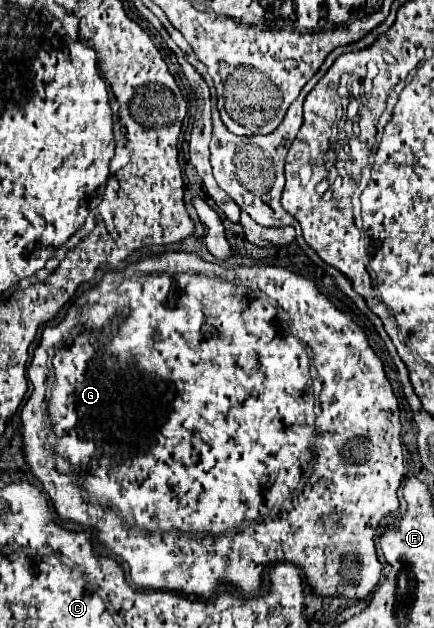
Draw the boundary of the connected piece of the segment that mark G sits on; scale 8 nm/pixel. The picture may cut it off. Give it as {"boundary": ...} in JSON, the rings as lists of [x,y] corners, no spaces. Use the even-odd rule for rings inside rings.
{"boundary":[[[165,252],[165,254],[163,254],[163,256],[157,256],[157,258],[145,258],[145,260],[141,260],[141,262],[137,262],[137,264],[131,264],[131,272],[137,272],[137,274],[133,274],[133,276],[131,276],[131,278],[127,278],[127,280],[123,280],[123,282],[121,282],[121,284],[119,284],[119,286],[117,286],[117,290],[113,290],[113,292],[109,292],[109,294],[103,294],[103,296],[101,296],[101,302],[97,302],[97,304],[93,304],[93,306],[91,306],[91,308],[89,308],[89,306],[85,306],[85,308],[83,308],[83,320],[81,320],[81,324],[79,324],[79,326],[75,326],[75,324],[77,324],[77,318],[75,318],[75,316],[73,316],[73,318],[67,318],[67,320],[65,320],[65,322],[63,322],[63,324],[59,324],[59,326],[52,326],[52,327],[51,327],[51,326],[46,326],[46,327],[45,327],[45,328],[44,328],[44,330],[43,330],[43,332],[42,332],[42,337],[41,337],[41,340],[40,340],[40,343],[39,343],[39,345],[38,345],[38,346],[37,346],[37,350],[34,350],[34,353],[33,353],[33,360],[31,360],[31,364],[29,364],[29,370],[27,370],[27,372],[29,372],[29,374],[31,374],[31,382],[33,382],[33,394],[31,394],[31,398],[29,398],[29,400],[27,400],[27,404],[25,404],[25,406],[23,406],[23,412],[21,412],[21,420],[23,420],[23,428],[25,428],[25,434],[23,434],[23,436],[25,436],[25,440],[23,440],[23,442],[25,442],[25,458],[27,458],[27,462],[29,462],[29,466],[31,466],[31,470],[33,470],[33,474],[35,474],[35,476],[37,476],[37,478],[39,478],[39,480],[41,480],[41,482],[43,482],[43,488],[45,488],[45,492],[47,492],[47,494],[49,494],[49,498],[51,498],[51,500],[53,500],[53,506],[55,506],[55,510],[57,510],[57,514],[59,514],[59,516],[61,516],[61,518],[65,518],[65,520],[75,520],[75,522],[79,522],[79,524],[83,524],[83,526],[87,526],[87,528],[93,528],[93,530],[95,530],[95,532],[97,532],[97,536],[99,536],[99,540],[101,540],[101,542],[103,542],[103,544],[105,544],[105,546],[107,546],[107,548],[109,548],[109,550],[111,550],[111,552],[113,552],[113,554],[117,554],[117,556],[121,556],[121,558],[123,558],[123,560],[125,560],[125,562],[127,562],[127,564],[129,564],[129,576],[131,576],[131,580],[133,580],[133,584],[135,584],[135,586],[137,586],[137,588],[139,588],[139,590],[141,590],[141,588],[151,588],[151,590],[181,590],[181,592],[187,592],[187,594],[199,594],[199,596],[211,596],[211,594],[213,594],[213,592],[215,592],[215,588],[217,588],[217,586],[219,586],[219,584],[221,584],[221,582],[227,582],[227,584],[233,584],[233,586],[235,586],[235,588],[239,588],[239,590],[241,590],[241,592],[245,592],[245,594],[257,594],[257,592],[259,592],[259,584],[261,584],[261,570],[263,570],[263,568],[265,568],[265,566],[267,566],[267,564],[269,564],[269,562],[291,562],[291,564],[295,564],[295,566],[301,566],[301,568],[303,568],[303,572],[307,572],[307,574],[309,574],[309,584],[311,584],[311,586],[313,586],[313,590],[315,590],[315,594],[317,594],[317,596],[335,596],[335,594],[337,594],[337,596],[347,596],[347,598],[355,598],[355,600],[365,600],[365,598],[367,598],[367,596],[369,596],[369,594],[371,594],[371,592],[373,592],[373,590],[375,590],[375,586],[377,586],[377,584],[379,584],[379,580],[381,580],[381,570],[383,570],[383,566],[381,566],[381,564],[379,564],[379,560],[377,560],[377,554],[375,554],[375,540],[373,540],[373,538],[375,538],[375,532],[377,532],[377,524],[379,524],[379,522],[381,522],[381,518],[383,518],[383,516],[385,516],[385,514],[395,514],[395,512],[397,512],[397,508],[399,508],[399,500],[397,500],[397,488],[399,488],[399,484],[401,484],[401,478],[403,478],[403,452],[401,452],[401,424],[399,424],[399,404],[397,404],[397,398],[395,398],[395,394],[393,394],[393,388],[391,388],[391,384],[389,384],[389,380],[387,380],[387,378],[385,378],[385,372],[383,372],[383,364],[381,364],[381,360],[379,360],[379,358],[377,358],[377,354],[375,354],[375,352],[373,352],[373,350],[371,350],[371,346],[369,346],[369,342],[367,342],[367,338],[365,338],[365,332],[363,332],[363,330],[361,330],[361,328],[359,328],[359,326],[357,326],[357,324],[355,324],[355,322],[353,322],[353,320],[351,320],[351,318],[349,318],[349,316],[347,316],[347,314],[343,314],[343,312],[339,312],[339,310],[337,310],[337,308],[335,308],[335,306],[333,306],[333,304],[331,304],[331,302],[329,302],[329,300],[327,300],[327,298],[325,298],[325,296],[323,296],[323,294],[321,294],[321,292],[319,292],[319,290],[317,290],[317,286],[315,286],[315,284],[313,284],[313,282],[311,282],[311,280],[307,280],[307,278],[303,278],[303,276],[299,276],[299,274],[293,274],[293,272],[289,272],[289,270],[287,270],[287,268],[281,268],[281,266],[269,266],[269,264],[263,264],[263,266],[243,266],[243,268],[235,268],[235,270],[233,270],[233,268],[229,268],[229,270],[225,270],[225,268],[221,268],[221,266],[217,266],[217,264],[209,264],[209,262],[205,262],[205,260],[201,260],[201,258],[199,258],[199,256],[197,256],[197,254],[187,254],[187,252]],[[71,326],[75,326],[75,328],[73,328],[73,330],[71,330],[71,332],[69,332],[69,334],[67,334],[67,344],[65,344],[65,348],[63,348],[63,350],[59,350],[59,352],[57,352],[57,354],[55,354],[55,358],[53,358],[53,374],[55,374],[55,388],[53,388],[53,392],[51,392],[51,402],[49,402],[49,416],[51,416],[51,422],[53,422],[53,424],[55,424],[55,426],[53,426],[53,428],[55,428],[55,434],[57,434],[57,446],[55,446],[55,448],[57,448],[57,450],[53,450],[53,456],[55,456],[55,458],[51,458],[51,450],[47,450],[47,398],[45,398],[45,392],[47,392],[47,366],[43,366],[43,362],[47,362],[47,359],[49,359],[49,356],[48,356],[48,353],[47,353],[47,349],[49,349],[49,348],[50,348],[50,347],[54,347],[54,346],[57,346],[57,347],[59,347],[59,346],[60,346],[60,345],[61,345],[61,344],[62,344],[62,342],[63,342],[63,332],[67,332],[67,330],[69,330],[69,328],[71,328]],[[313,442],[317,442],[317,462],[315,462],[315,466],[313,466],[313,472],[311,472],[311,476],[309,476],[309,480],[307,480],[307,486],[305,486],[305,488],[303,488],[303,492],[301,492],[301,494],[299,494],[299,496],[295,496],[295,498],[291,498],[291,494],[293,494],[293,492],[295,492],[295,488],[297,488],[297,486],[299,486],[299,482],[301,482],[301,476],[303,476],[303,472],[305,472],[305,470],[307,470],[307,466],[309,466],[309,462],[311,462],[311,456],[313,456]],[[289,498],[291,498],[291,500],[293,500],[293,508],[291,508],[291,510],[289,510],[289,512],[285,512],[285,510],[283,510],[283,506],[285,506],[285,502],[287,502],[287,500],[289,500]]]}

